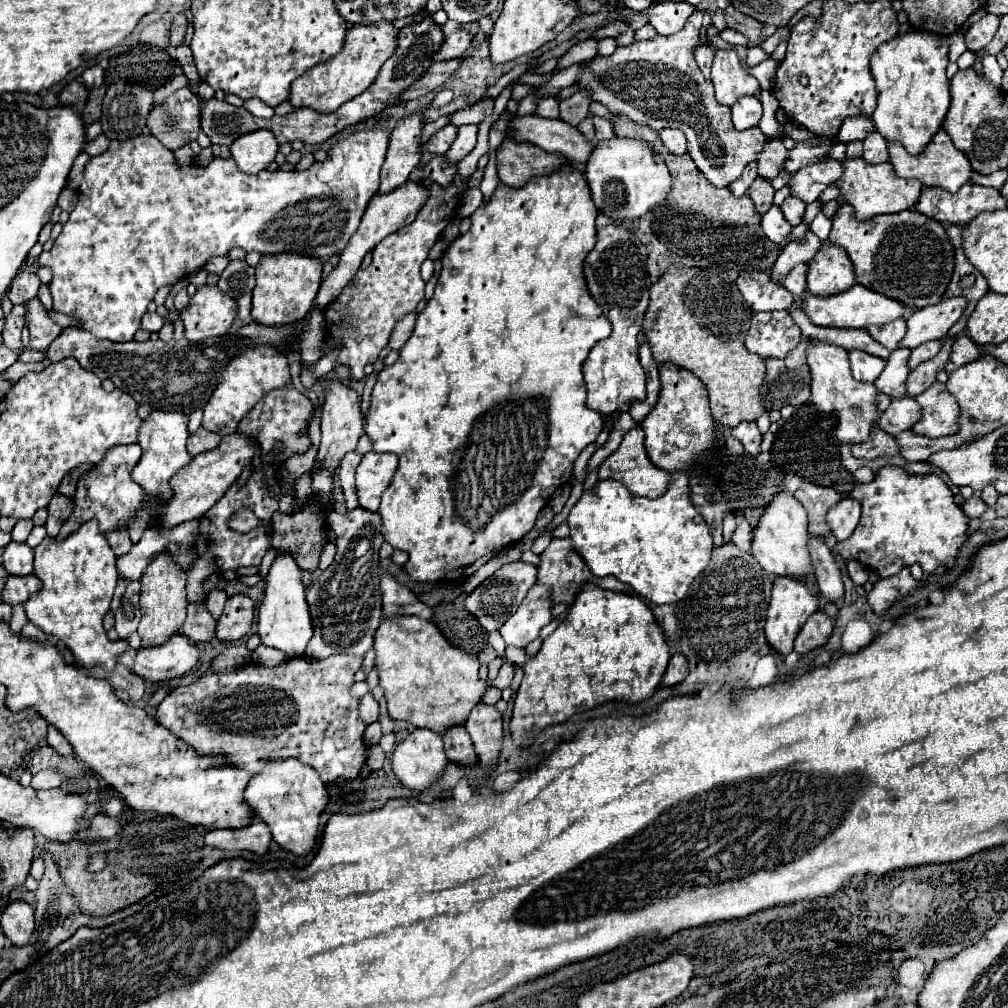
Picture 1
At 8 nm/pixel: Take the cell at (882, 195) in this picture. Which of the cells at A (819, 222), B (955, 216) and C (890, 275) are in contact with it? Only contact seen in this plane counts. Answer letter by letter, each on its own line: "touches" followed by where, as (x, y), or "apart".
A: apart
B: touches (918, 198)
C: touches (872, 216)

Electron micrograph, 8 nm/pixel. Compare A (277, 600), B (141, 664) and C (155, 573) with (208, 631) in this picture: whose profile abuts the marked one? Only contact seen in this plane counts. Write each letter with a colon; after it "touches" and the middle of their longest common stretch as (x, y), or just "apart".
A: apart
B: touches (187, 637)
C: touches (185, 617)

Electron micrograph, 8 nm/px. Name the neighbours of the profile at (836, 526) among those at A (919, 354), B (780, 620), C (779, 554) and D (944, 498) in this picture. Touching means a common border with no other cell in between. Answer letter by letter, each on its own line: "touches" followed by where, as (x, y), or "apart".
A: apart
B: apart
C: apart
D: touches (859, 517)

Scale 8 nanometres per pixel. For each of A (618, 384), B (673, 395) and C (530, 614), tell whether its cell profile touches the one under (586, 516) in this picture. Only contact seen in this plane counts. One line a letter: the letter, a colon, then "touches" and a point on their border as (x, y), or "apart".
A: apart
B: touches (681, 470)
C: apart

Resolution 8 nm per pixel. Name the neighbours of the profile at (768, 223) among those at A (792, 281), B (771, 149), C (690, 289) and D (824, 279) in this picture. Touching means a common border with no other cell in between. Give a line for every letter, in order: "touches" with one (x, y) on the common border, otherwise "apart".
A: apart
B: apart
C: apart
D: apart

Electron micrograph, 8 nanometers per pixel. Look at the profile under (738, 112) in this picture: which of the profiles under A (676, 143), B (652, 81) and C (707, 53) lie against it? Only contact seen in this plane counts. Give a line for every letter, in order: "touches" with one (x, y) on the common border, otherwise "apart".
A: apart
B: touches (735, 127)
C: apart

